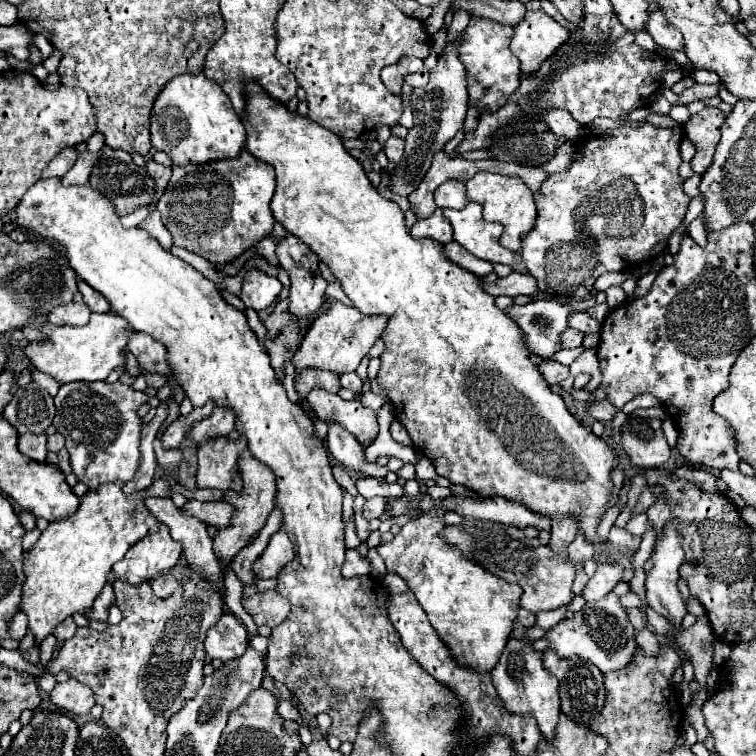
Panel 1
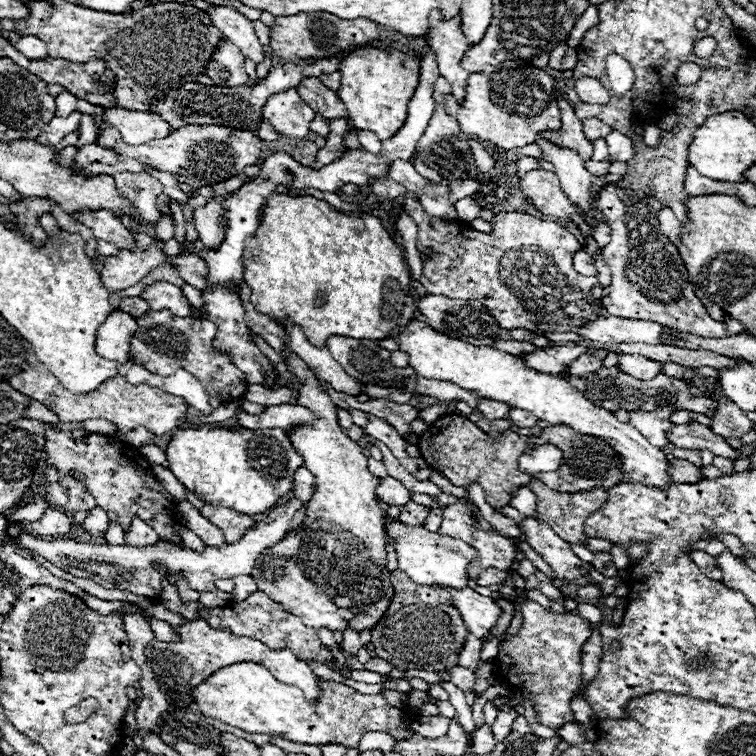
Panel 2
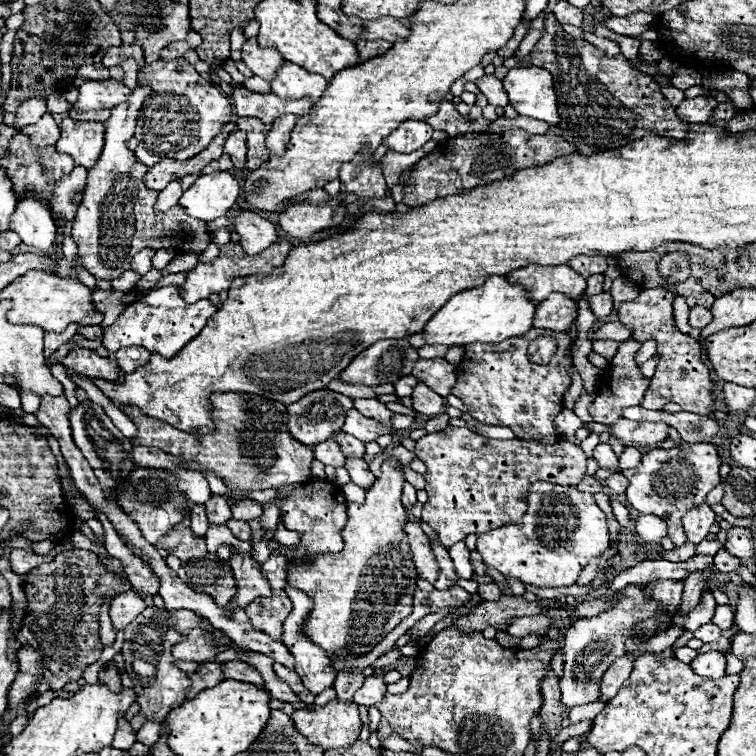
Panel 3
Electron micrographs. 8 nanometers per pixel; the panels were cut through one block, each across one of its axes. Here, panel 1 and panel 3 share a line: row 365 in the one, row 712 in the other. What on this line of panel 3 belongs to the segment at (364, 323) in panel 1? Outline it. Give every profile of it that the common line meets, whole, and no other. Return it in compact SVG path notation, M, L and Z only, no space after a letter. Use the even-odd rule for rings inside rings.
M332 700L312 710L294 710L292 720L312 744L324 750L348 748L358 740L362 728L358 704L340 700Z

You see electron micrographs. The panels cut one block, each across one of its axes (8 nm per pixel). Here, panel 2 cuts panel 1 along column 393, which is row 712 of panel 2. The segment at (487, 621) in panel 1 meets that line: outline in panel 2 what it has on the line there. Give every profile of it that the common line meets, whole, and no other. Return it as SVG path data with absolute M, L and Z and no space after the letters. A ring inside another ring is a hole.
M526 600L522 604L524 624L516 636L504 642L498 662L500 670L508 670L512 666L512 674L508 674L510 686L526 688L532 692L536 700L536 708L540 712L540 720L544 726L558 730L566 722L574 722L574 714L570 710L570 700L582 686L580 678L580 648L590 638L590 624L576 614L556 614L544 610L538 602Z

